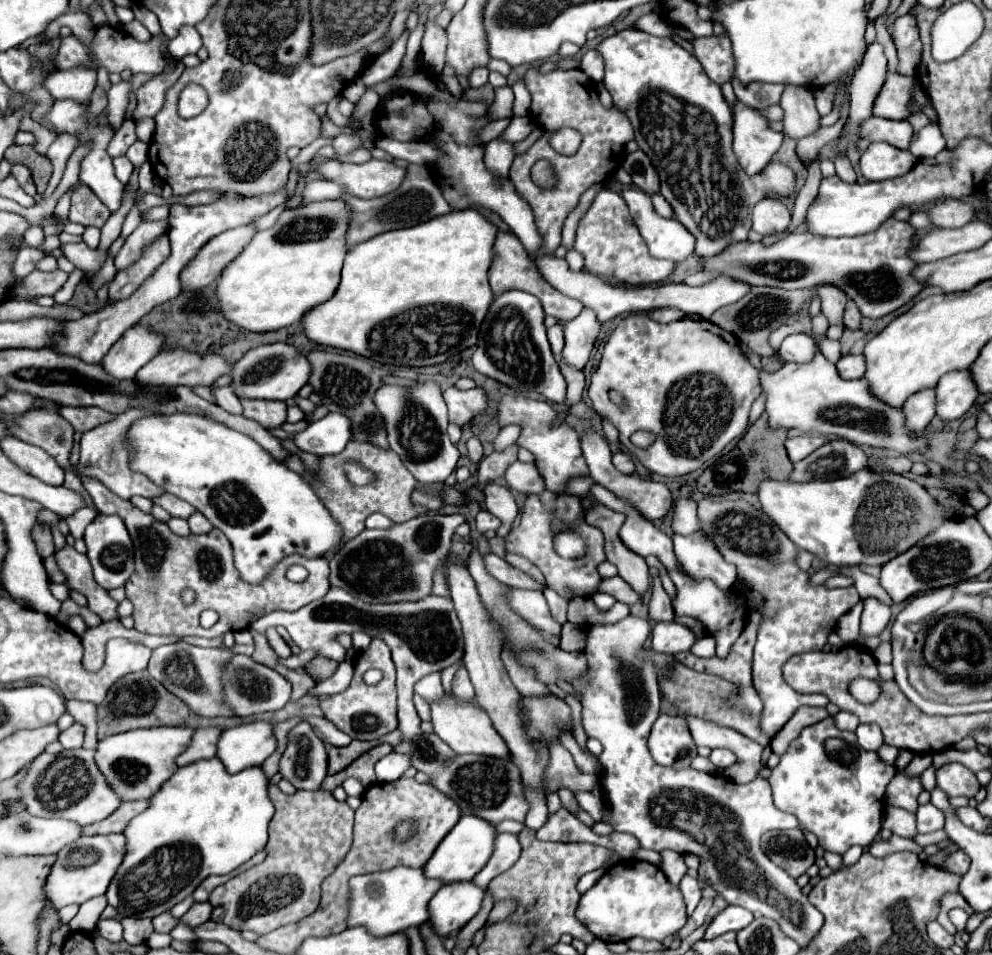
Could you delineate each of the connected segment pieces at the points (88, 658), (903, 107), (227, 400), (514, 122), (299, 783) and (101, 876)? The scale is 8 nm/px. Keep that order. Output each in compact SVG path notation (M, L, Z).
M106 620L102 622L100 626L96 628L88 628L82 636L82 646L84 646L84 658L82 658L82 664L86 670L90 672L96 672L102 668L104 664L104 646L108 640L112 638L128 638L132 642L140 642L148 648L158 648L162 644L168 644L168 642L178 642L180 638L160 638L160 636L144 636L144 634L138 634L134 630L126 630L120 620Z
M888 72L888 78L874 104L874 116L890 120L908 120L916 114L914 106L914 76Z
M226 386L226 388L214 388L214 396L216 396L218 406L222 406L226 412L230 412L230 414L242 414L242 404L234 396L234 392L232 392L230 386Z
M514 116L510 120L510 126L502 132L502 140L510 140L512 144L520 142L532 132L532 128L534 128L534 122L528 116Z
M296 726L288 734L288 746L280 758L280 774L298 790L318 790L326 778L326 750L308 726Z
M106 834L106 836L82 836L62 848L56 854L56 860L50 868L50 876L46 878L44 892L50 898L52 906L60 910L68 904L84 904L94 896L102 896L122 862L124 856L124 836L122 834Z

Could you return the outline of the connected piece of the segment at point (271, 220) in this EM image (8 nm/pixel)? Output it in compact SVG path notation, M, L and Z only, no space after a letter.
M284 204L282 206L274 208L271 212L266 215L259 217L254 220L254 225L258 230L265 230L271 228L278 220L280 214L284 211Z

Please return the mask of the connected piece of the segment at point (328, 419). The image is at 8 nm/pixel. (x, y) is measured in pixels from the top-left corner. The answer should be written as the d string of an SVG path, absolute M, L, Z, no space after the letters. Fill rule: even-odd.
M326 414L320 420L314 420L306 426L306 430L288 434L282 428L270 430L280 440L290 440L298 446L298 450L312 452L316 456L340 454L350 440L350 420L344 414Z

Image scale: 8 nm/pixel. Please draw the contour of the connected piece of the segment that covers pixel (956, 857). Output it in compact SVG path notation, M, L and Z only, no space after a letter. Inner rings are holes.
M958 850L952 856L948 856L948 860L940 868L950 870L950 872L956 872L956 874L964 874L970 868L970 858L966 856L966 852Z

